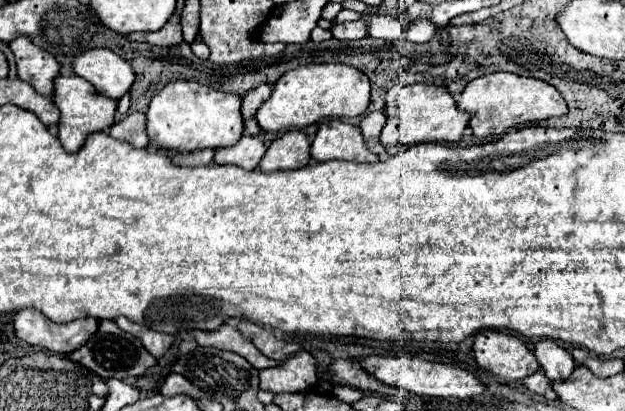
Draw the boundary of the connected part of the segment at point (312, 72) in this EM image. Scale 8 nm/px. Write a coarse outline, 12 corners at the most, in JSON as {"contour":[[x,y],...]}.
{"contour":[[343,63],[279,77],[255,119],[285,133],[357,117],[369,79]]}

